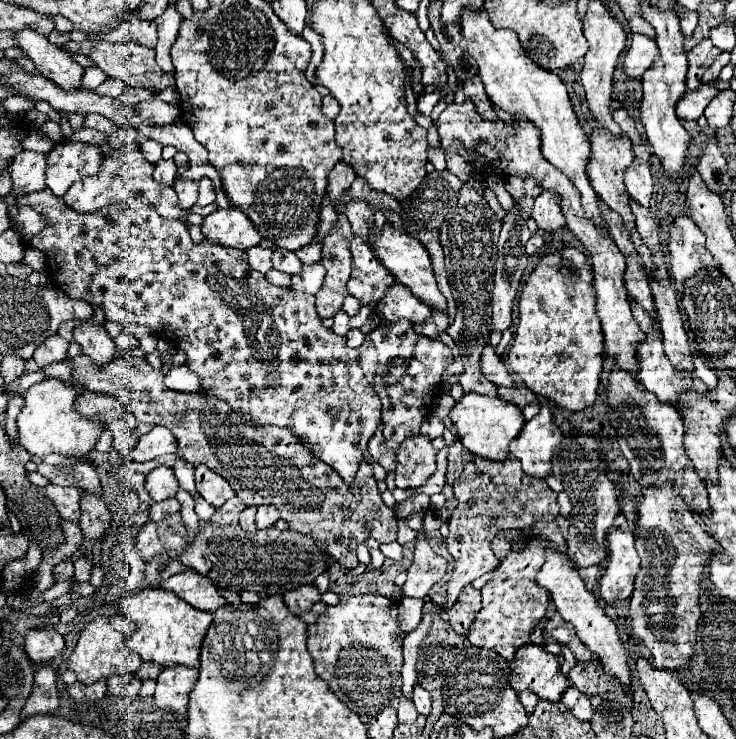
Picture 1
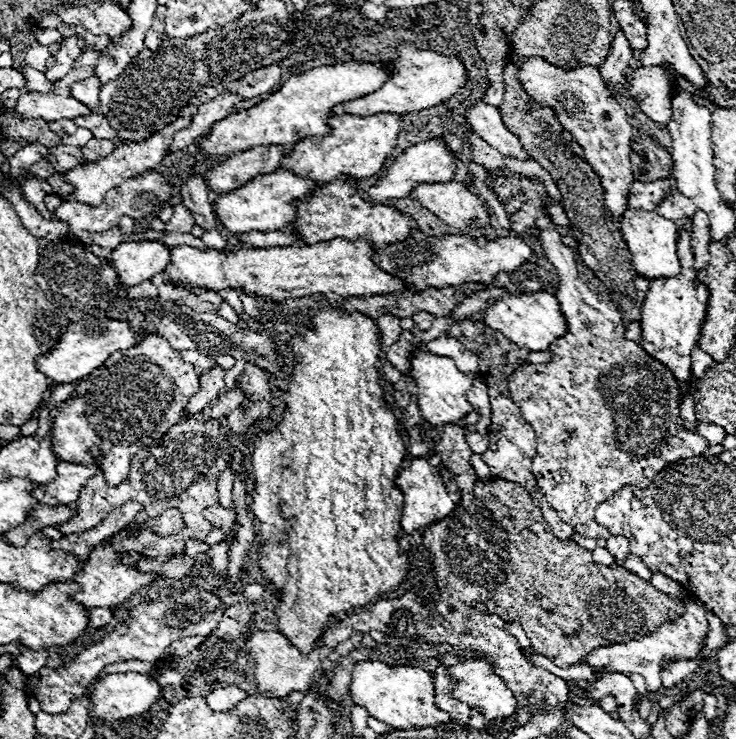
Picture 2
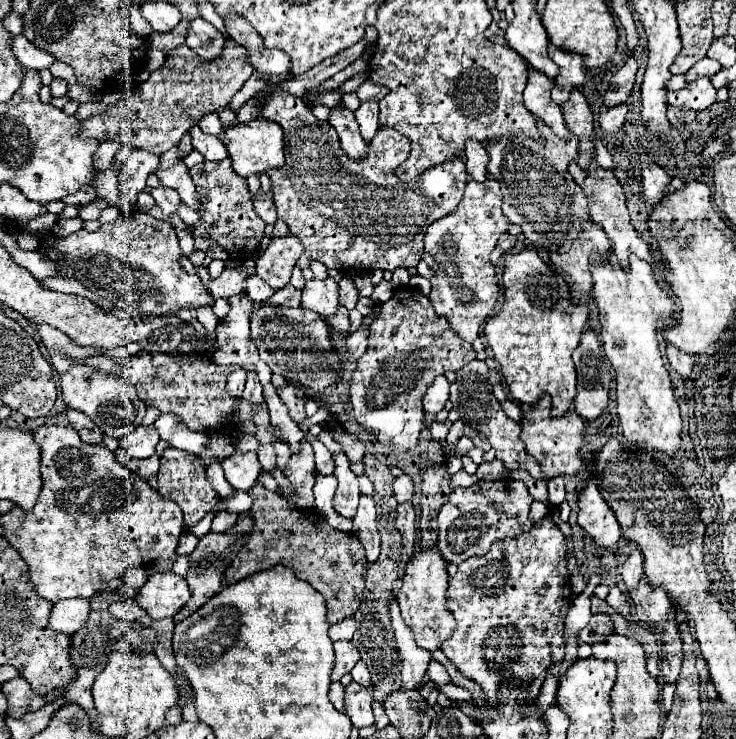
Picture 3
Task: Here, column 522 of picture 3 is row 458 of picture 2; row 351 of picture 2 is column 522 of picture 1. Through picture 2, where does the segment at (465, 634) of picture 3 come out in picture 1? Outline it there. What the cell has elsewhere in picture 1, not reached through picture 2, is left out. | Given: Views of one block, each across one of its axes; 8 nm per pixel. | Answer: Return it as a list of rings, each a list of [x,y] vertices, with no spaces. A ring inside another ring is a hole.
[[[536,536],[534,540],[530,540],[530,542],[526,545],[526,548],[524,550],[518,550],[518,552],[508,552],[508,556],[498,564],[498,568],[494,570],[494,576],[492,576],[492,580],[482,588],[482,610],[476,614],[476,620],[472,622],[472,626],[470,626],[470,632],[468,632],[468,642],[472,644],[472,646],[482,646],[482,648],[490,648],[490,650],[494,650],[496,654],[500,654],[502,658],[506,658],[508,662],[514,658],[514,654],[516,654],[516,648],[520,648],[522,644],[528,644],[530,642],[530,632],[532,632],[532,628],[544,618],[544,614],[546,614],[546,608],[548,608],[548,592],[540,586],[540,584],[536,584],[536,574],[538,574],[538,570],[540,570],[540,566],[542,566],[542,562],[544,562],[544,549],[550,547],[550,548],[556,548],[556,550],[560,550],[566,558],[568,558],[567,552],[564,550],[559,549],[559,547],[551,542],[546,536]]]

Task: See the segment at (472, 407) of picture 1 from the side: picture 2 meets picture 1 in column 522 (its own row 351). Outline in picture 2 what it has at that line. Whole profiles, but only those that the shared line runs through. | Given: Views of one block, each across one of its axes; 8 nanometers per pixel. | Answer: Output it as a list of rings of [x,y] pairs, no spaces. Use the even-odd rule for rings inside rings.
[[[422,348],[422,350],[414,352],[414,356],[410,360],[410,374],[416,382],[416,398],[418,398],[420,414],[434,428],[440,428],[442,424],[450,424],[450,422],[458,424],[466,414],[472,412],[466,392],[472,388],[474,376],[460,372],[452,358],[434,356]]]

